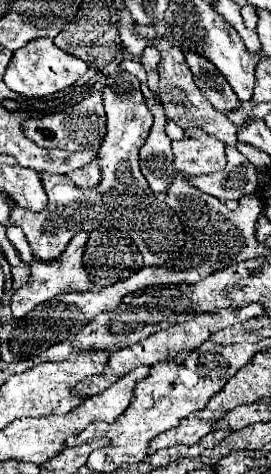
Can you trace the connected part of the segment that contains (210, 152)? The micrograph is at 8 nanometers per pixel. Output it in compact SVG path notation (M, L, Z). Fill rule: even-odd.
M186 128L184 138L180 142L172 142L174 166L188 174L210 174L226 168L226 144L206 134L202 128Z

